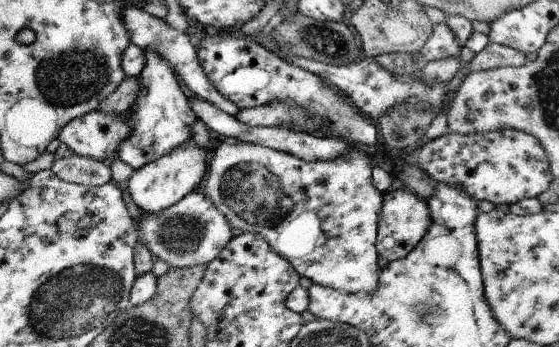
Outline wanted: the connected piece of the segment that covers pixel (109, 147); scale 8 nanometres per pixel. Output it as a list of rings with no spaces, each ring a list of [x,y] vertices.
[[[93,110],[66,123],[56,138],[73,154],[106,163],[115,158],[117,148],[129,132],[128,117]]]

